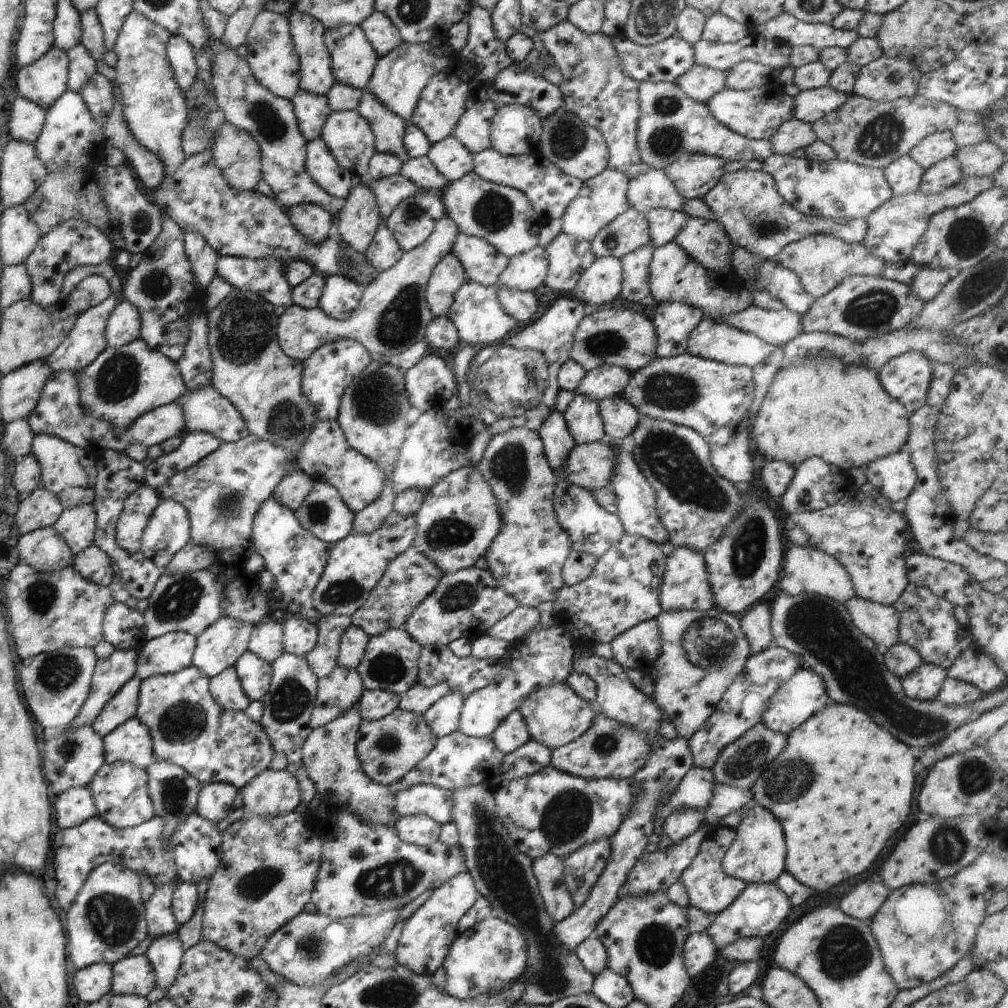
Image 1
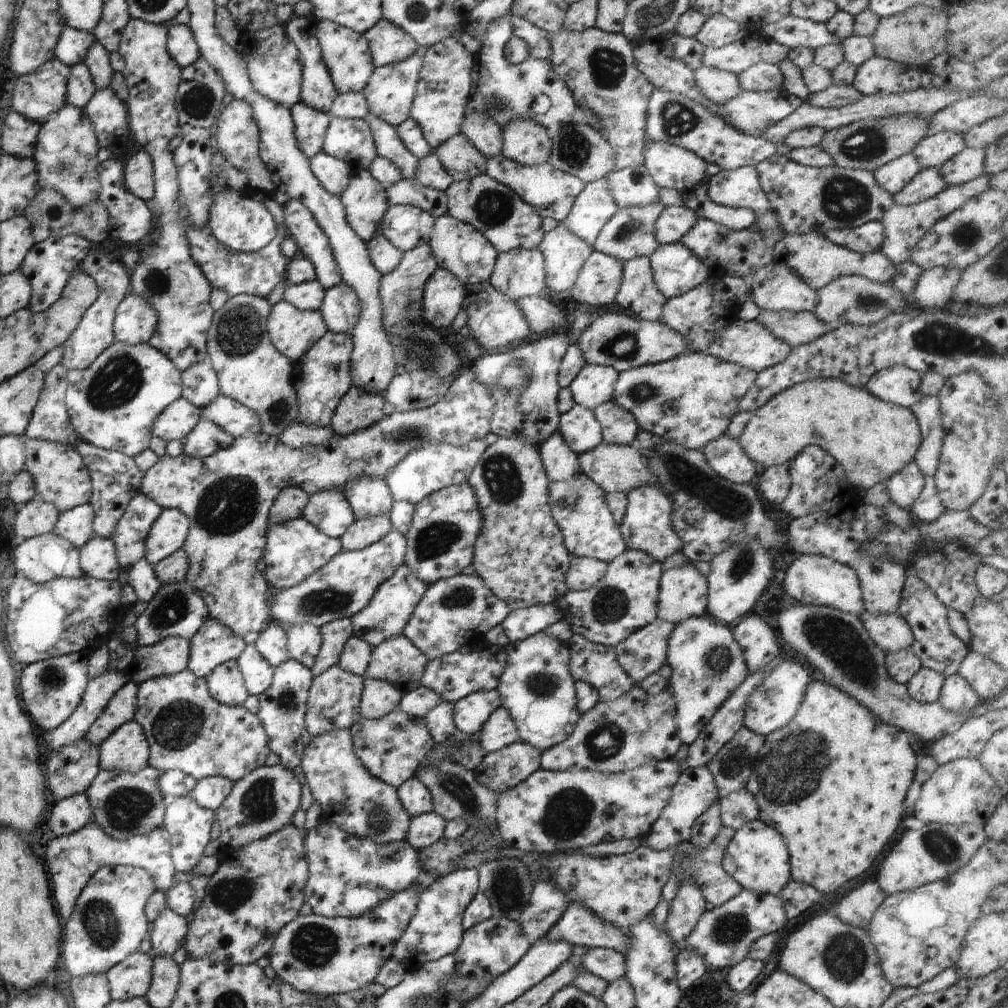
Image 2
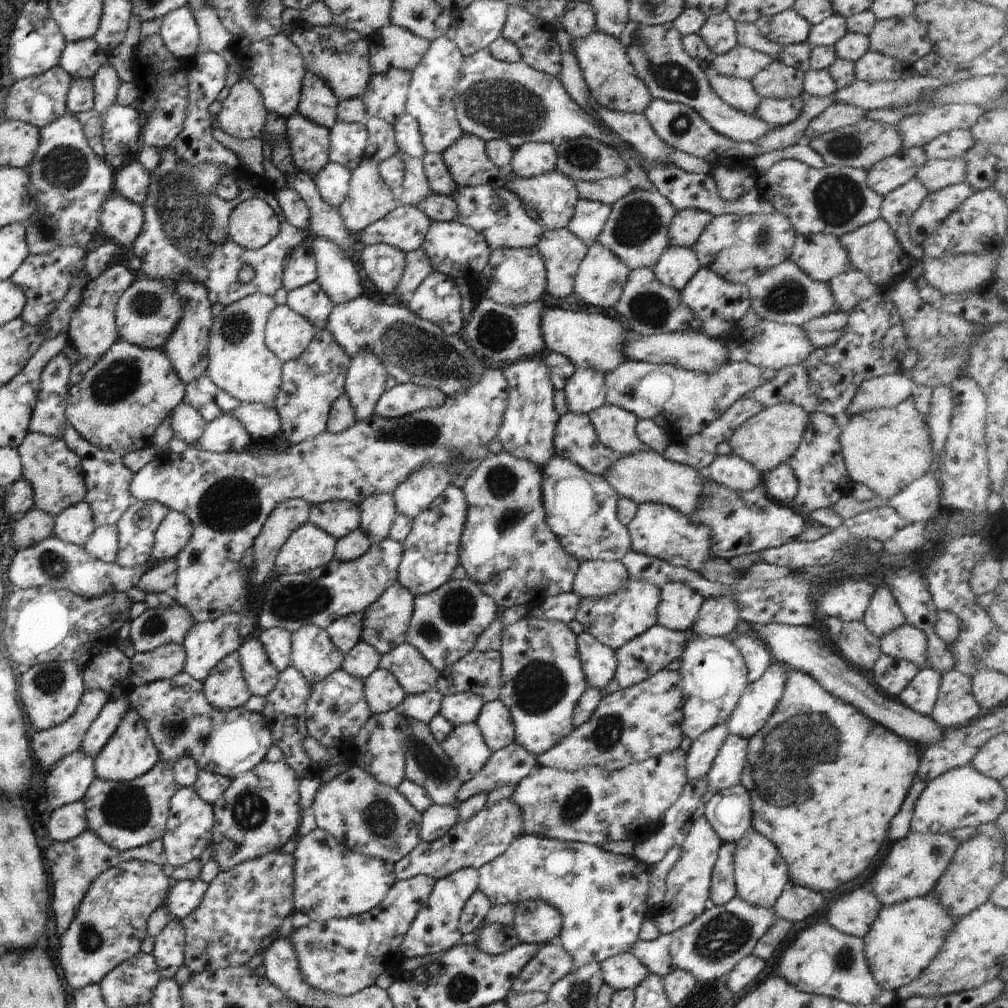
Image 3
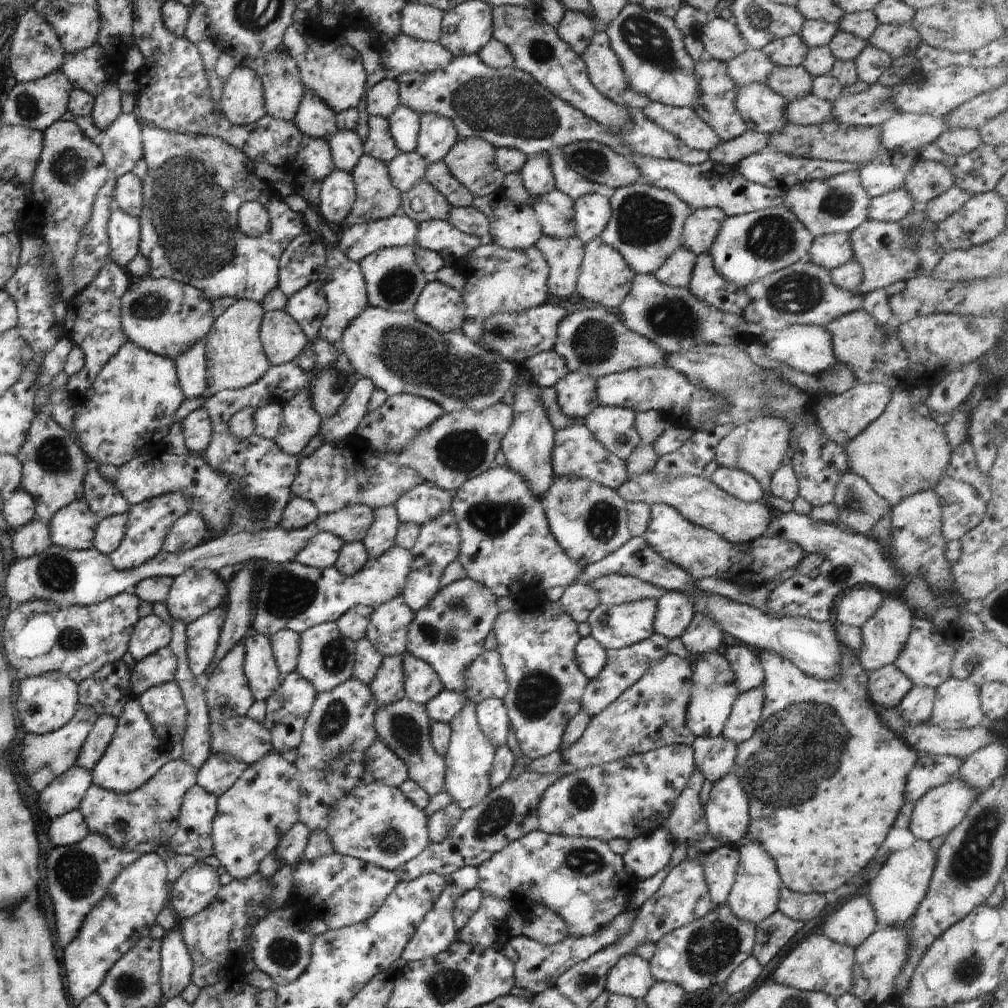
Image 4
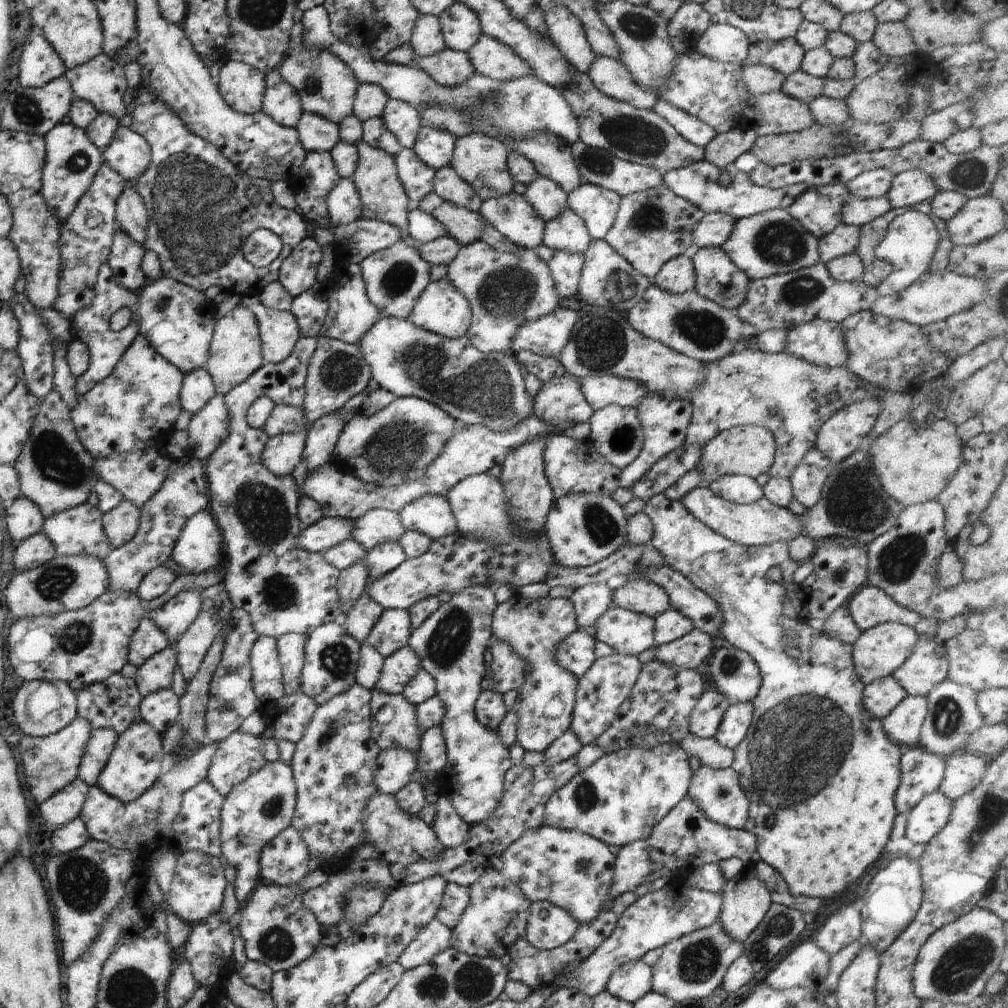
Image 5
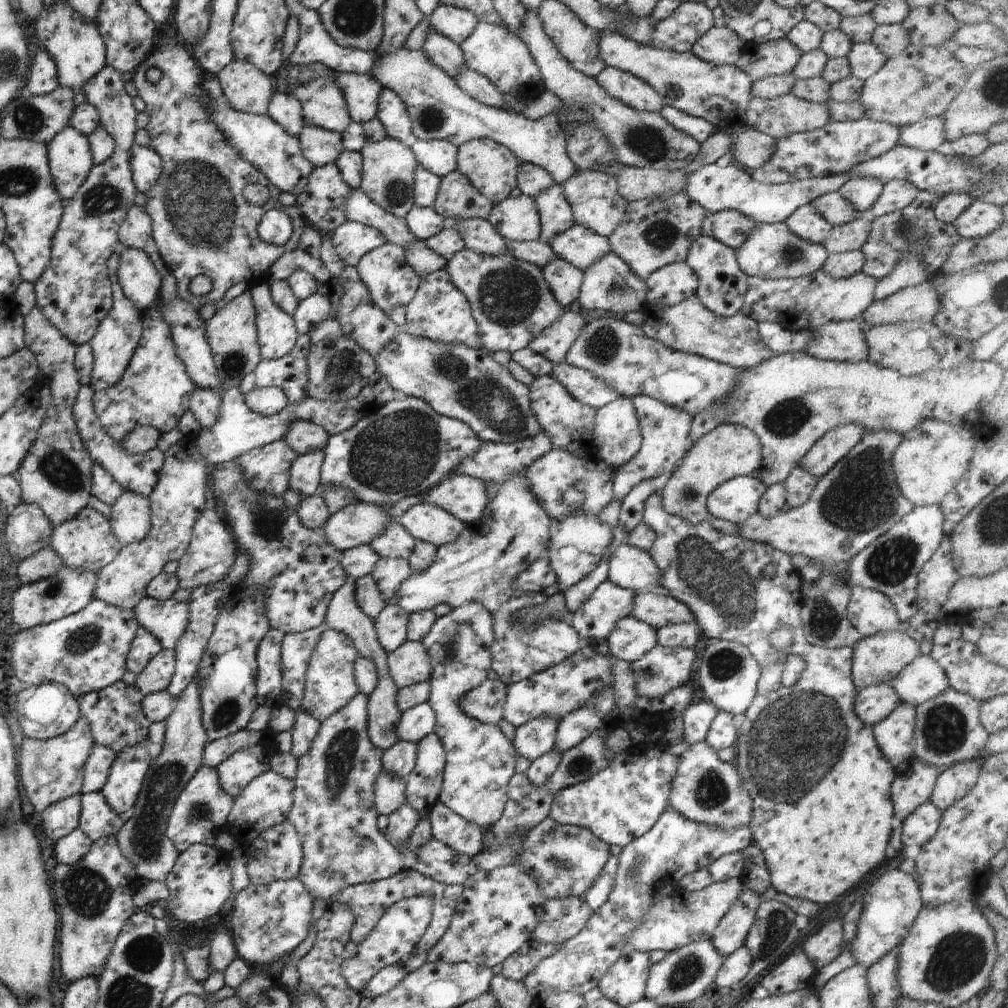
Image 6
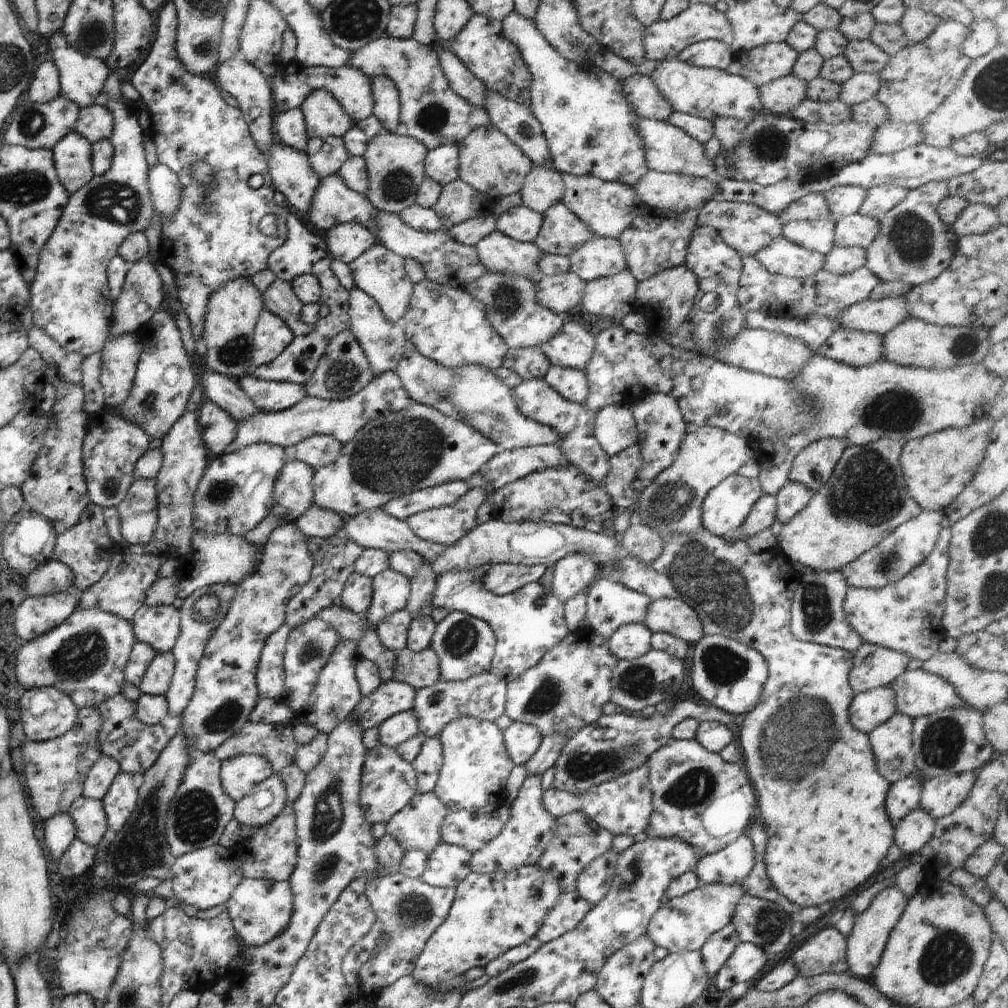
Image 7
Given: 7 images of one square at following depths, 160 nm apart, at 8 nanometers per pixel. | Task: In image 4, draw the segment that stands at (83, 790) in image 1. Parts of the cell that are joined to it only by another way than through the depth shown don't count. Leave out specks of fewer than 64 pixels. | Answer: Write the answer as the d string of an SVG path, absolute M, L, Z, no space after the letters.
M79 809L53 820L49 827L49 836L56 847L78 844L89 834L84 815Z

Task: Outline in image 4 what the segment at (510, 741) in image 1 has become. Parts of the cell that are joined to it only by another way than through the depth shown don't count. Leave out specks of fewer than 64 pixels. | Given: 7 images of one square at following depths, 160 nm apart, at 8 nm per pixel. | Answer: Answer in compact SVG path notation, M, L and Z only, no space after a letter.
M487 698L476 704L477 721L488 740L497 749L506 745L511 724L507 708L501 699Z

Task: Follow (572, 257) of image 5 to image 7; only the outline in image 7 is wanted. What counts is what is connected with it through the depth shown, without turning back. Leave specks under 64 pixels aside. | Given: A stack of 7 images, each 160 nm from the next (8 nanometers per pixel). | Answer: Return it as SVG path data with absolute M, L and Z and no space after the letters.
M569 271L554 277L539 276L535 281L536 301L556 315L564 316L584 299L586 283Z

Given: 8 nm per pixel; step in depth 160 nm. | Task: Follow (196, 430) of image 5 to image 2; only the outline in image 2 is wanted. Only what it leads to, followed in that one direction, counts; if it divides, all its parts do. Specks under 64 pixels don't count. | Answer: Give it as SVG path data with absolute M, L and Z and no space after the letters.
M180 397L170 406L167 406L162 414L152 425L152 437L160 436L166 441L184 441L201 419L201 409Z

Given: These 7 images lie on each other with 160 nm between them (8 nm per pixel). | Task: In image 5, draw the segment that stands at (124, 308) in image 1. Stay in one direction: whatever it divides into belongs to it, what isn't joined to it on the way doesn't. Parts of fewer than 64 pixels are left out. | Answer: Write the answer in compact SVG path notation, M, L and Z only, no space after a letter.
M166 277L149 281L138 296L139 333L148 339L150 346L184 374L202 369L208 358L217 320L216 305L204 293Z

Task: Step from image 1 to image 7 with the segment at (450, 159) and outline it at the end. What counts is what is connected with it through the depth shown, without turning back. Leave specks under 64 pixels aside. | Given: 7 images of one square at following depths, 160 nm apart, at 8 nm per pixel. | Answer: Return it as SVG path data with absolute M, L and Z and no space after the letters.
M491 123L472 130L462 142L459 142L457 148L459 149L459 180L486 194L493 202L520 193L524 180L533 170L530 160L520 148Z

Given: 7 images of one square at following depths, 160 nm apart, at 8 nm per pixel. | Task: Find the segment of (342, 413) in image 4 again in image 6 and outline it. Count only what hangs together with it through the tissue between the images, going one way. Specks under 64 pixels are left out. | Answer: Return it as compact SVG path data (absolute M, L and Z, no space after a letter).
M312 450L308 454L298 455L290 470L288 489L298 492L301 499L316 495L324 456L324 450Z

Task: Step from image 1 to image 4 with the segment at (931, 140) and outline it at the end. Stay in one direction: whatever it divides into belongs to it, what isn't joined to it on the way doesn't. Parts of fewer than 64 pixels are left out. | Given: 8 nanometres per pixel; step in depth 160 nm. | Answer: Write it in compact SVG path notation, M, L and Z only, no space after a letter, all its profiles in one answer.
M953 128L944 131L937 139L936 146L947 155L959 157L973 150L981 144L980 133L976 129Z

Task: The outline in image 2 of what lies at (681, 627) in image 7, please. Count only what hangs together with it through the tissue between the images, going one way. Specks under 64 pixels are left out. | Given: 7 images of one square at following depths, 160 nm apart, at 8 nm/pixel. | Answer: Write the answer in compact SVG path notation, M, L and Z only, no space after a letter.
M573 556L565 576L569 591L585 591L596 586L607 573L608 563L592 557Z

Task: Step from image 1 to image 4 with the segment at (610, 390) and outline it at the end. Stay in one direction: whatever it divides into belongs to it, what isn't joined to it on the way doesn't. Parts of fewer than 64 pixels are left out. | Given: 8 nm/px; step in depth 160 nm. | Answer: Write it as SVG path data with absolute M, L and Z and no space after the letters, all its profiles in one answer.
M568 373L553 387L560 410L573 420L586 418L598 405L596 379L582 373Z

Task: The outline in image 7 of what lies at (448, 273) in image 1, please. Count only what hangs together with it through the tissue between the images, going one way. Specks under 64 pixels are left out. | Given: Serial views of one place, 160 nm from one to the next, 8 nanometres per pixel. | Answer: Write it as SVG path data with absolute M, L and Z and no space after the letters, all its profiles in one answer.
M422 280L413 286L408 310L400 321L408 344L448 369L479 365L490 371L503 367L509 347L487 322L486 308L467 291Z

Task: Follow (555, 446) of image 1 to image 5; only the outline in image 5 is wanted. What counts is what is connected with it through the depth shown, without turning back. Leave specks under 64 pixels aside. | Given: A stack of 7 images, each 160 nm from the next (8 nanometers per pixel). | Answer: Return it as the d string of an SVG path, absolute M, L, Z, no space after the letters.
M570 493L552 501L545 524L545 535L557 564L586 568L608 558L624 546L626 527L624 510L611 496Z

